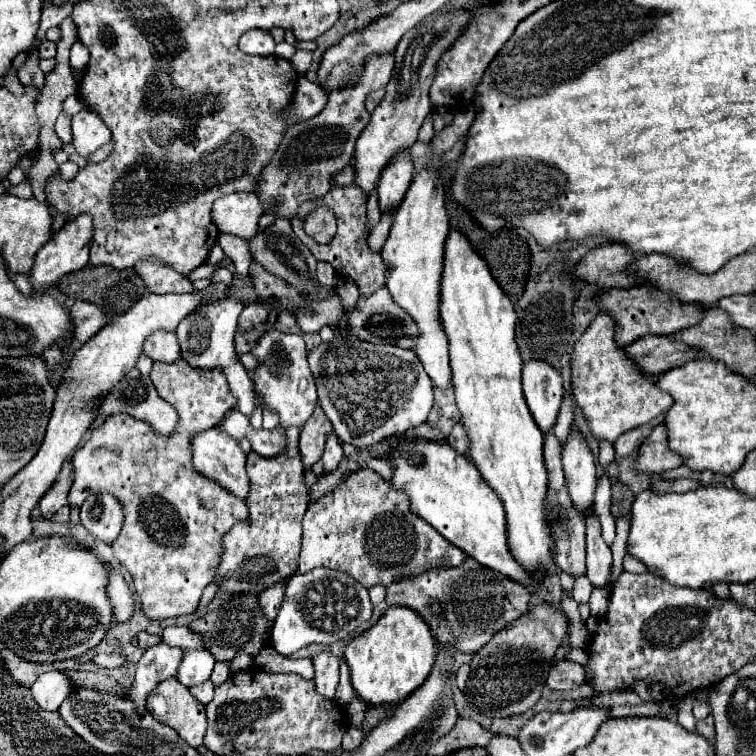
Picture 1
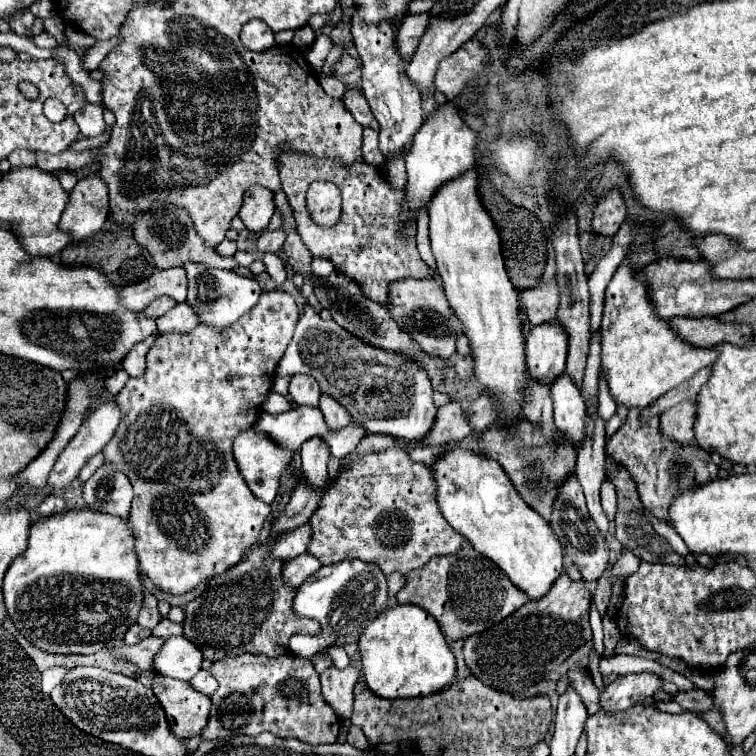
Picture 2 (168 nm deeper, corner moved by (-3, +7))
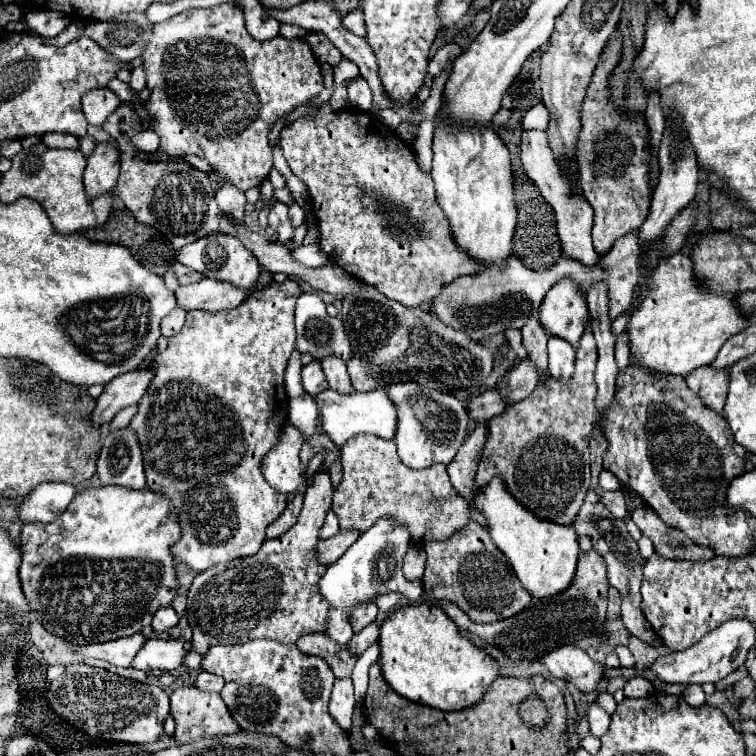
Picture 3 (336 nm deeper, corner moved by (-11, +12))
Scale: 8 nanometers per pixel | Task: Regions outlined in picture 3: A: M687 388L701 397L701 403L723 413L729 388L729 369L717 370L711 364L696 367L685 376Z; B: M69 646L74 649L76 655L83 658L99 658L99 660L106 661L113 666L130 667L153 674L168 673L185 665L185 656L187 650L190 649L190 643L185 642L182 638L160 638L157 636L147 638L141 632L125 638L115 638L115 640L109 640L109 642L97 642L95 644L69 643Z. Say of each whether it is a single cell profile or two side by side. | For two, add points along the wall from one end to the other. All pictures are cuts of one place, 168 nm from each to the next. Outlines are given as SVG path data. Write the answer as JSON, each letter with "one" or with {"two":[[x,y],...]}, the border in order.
{"A":"one","B":{"two":[[147,638],[131,659],[129,666]]}}

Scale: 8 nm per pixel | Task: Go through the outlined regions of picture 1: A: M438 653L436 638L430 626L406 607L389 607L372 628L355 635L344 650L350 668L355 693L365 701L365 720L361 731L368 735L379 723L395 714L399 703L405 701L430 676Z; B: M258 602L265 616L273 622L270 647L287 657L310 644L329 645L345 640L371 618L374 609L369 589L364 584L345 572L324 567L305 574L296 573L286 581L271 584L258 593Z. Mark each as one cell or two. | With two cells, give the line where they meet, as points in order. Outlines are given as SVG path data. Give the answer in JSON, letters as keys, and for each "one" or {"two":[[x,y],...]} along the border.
{"A":{"two":[[366,703],[373,705],[391,703],[396,706]]},"B":{"two":[[286,581],[283,599],[273,621]]}}

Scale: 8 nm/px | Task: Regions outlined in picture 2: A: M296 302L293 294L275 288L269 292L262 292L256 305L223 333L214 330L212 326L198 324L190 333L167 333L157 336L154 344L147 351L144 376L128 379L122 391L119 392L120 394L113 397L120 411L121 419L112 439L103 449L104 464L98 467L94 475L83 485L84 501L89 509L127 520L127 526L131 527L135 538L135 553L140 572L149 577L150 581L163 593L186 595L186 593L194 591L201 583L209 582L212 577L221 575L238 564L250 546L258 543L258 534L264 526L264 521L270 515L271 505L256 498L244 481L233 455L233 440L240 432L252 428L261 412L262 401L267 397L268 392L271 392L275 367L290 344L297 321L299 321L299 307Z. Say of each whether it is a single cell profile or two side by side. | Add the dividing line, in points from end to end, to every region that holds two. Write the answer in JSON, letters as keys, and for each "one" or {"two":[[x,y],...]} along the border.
{"A":{"two":[[104,464],[110,463],[127,478],[131,485],[132,498],[127,519]]}}

